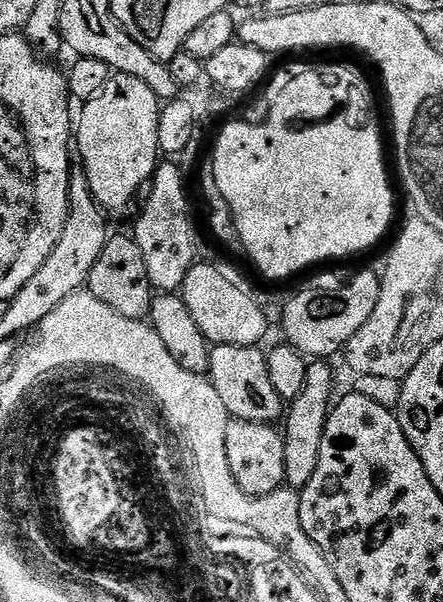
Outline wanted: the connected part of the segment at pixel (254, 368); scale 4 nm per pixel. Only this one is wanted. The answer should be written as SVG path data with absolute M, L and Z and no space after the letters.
M213 345L210 349L210 370L208 379L213 384L220 402L231 418L257 424L277 425L284 416L284 401L276 394L272 378L268 378L266 352L261 347Z

